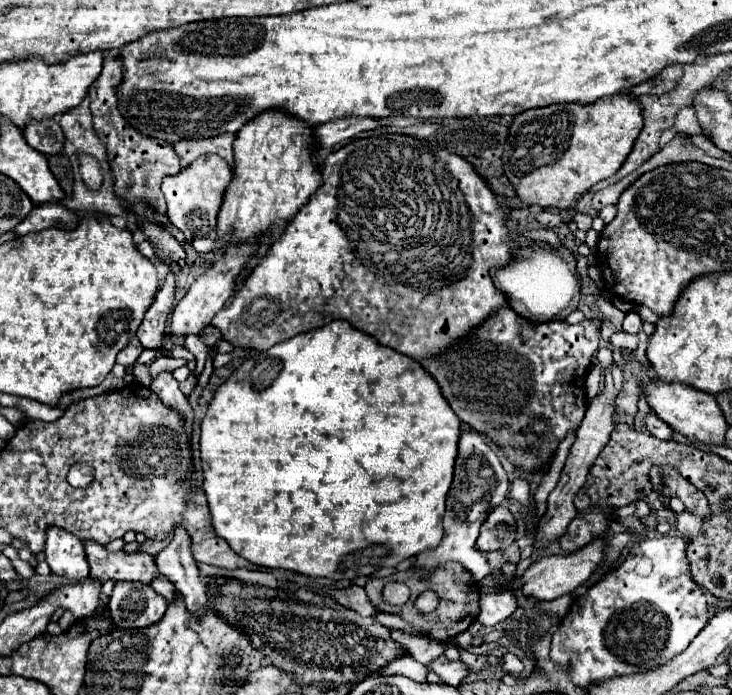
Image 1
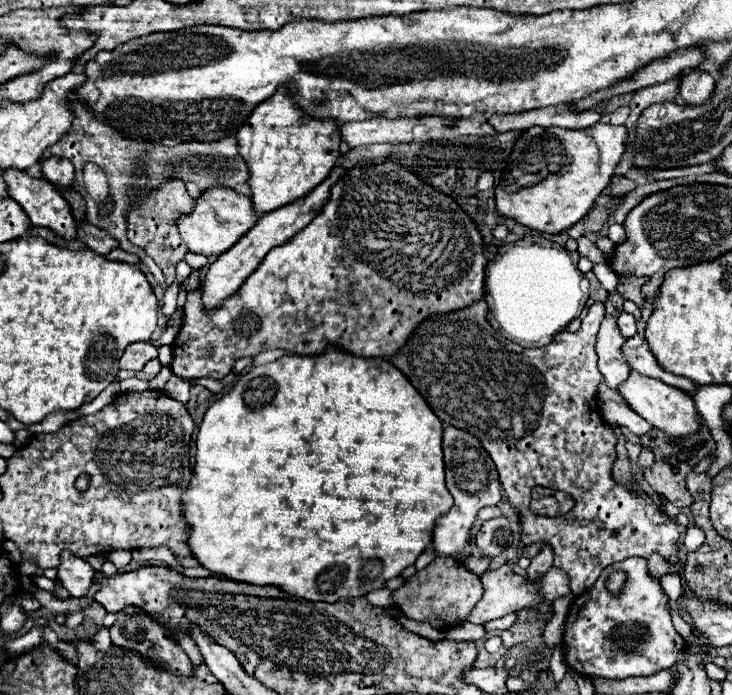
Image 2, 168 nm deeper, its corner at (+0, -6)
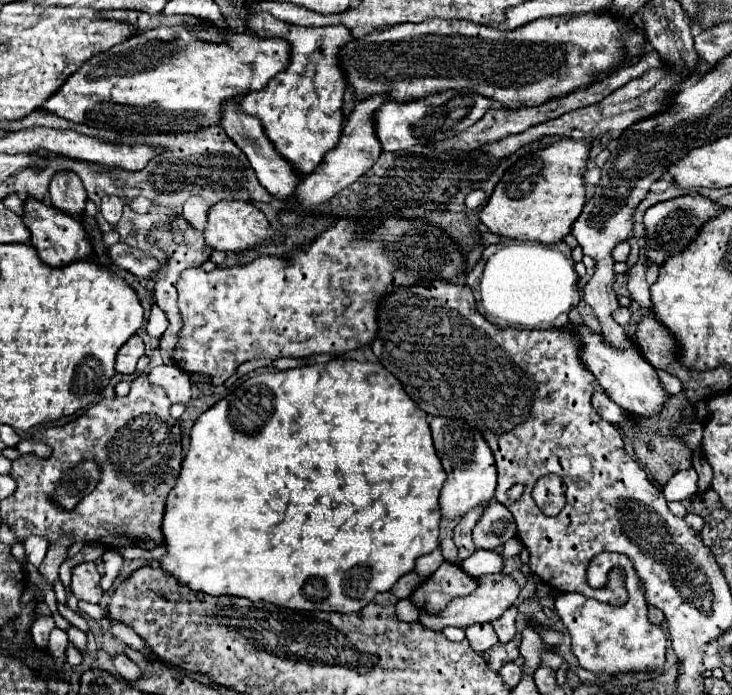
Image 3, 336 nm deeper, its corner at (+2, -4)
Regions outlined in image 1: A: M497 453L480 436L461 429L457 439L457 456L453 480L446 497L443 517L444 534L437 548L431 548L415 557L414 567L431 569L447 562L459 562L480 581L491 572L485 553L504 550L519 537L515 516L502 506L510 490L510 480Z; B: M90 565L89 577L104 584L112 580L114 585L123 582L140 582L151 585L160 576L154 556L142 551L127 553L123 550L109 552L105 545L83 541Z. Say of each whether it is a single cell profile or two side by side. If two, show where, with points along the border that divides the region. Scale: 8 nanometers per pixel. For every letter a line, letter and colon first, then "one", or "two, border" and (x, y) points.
A: two, border (501, 505), (497, 505), (491, 511), (479, 528), (475, 545), (484, 553)
B: one

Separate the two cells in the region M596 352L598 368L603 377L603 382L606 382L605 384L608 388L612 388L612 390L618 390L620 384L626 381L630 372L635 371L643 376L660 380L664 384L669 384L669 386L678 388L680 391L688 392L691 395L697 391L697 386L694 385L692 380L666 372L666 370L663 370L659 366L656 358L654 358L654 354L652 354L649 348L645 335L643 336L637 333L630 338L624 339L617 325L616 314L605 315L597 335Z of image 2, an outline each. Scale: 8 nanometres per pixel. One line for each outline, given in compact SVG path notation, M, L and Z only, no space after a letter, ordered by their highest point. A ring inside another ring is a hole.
M616 314L605 315L597 335L596 352L603 382L612 390L618 390L631 372L621 353L624 343Z
M637 333L625 339L625 343L621 347L621 353L624 361L628 363L630 371L638 372L643 376L649 376L649 378L655 378L664 382L664 384L669 384L669 386L688 392L691 395L697 391L697 386L694 385L692 380L666 372L666 370L659 366L649 348L645 335Z

